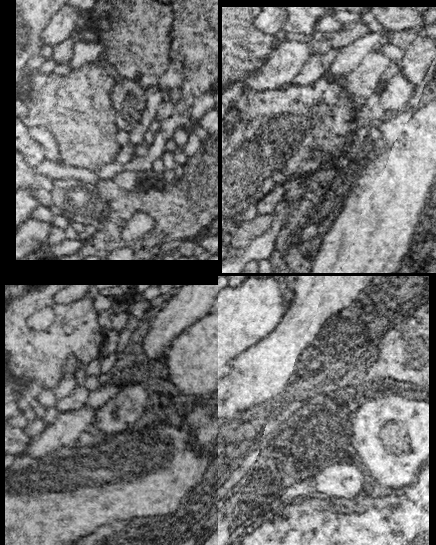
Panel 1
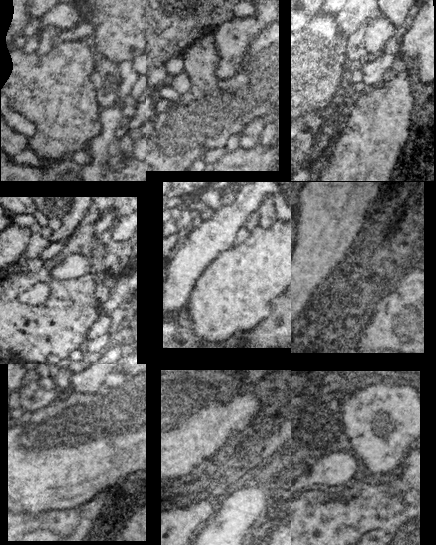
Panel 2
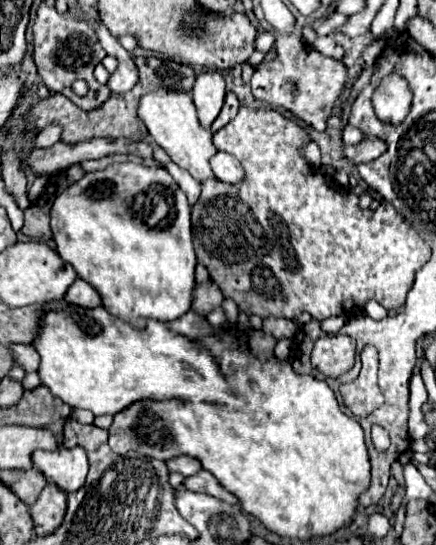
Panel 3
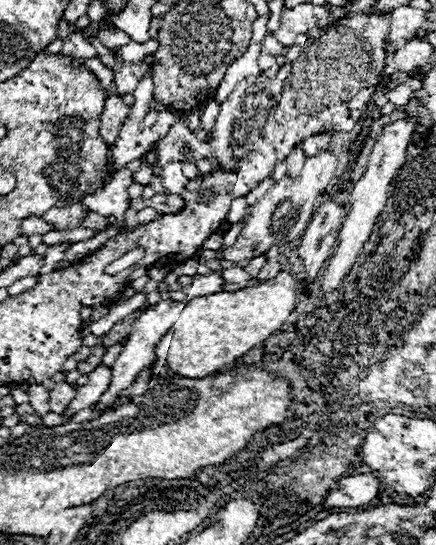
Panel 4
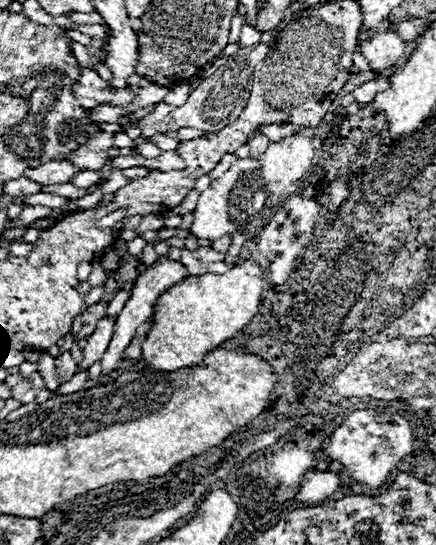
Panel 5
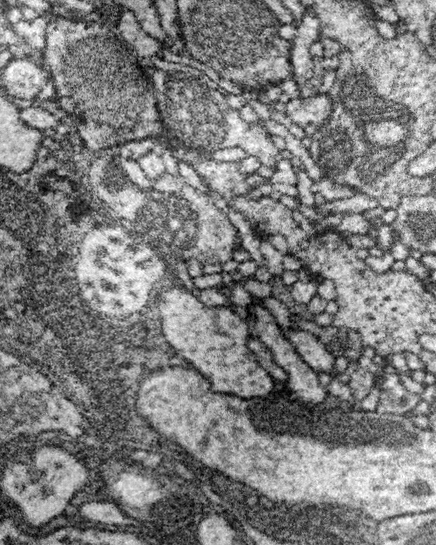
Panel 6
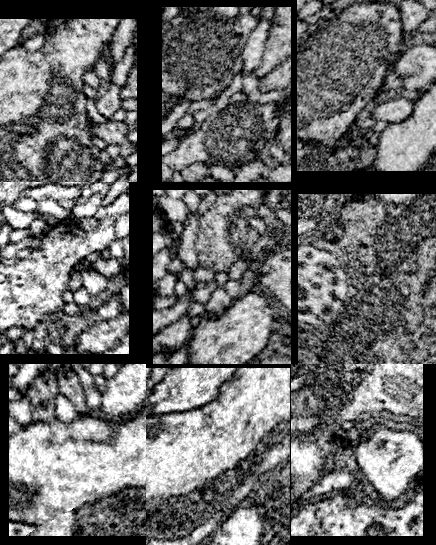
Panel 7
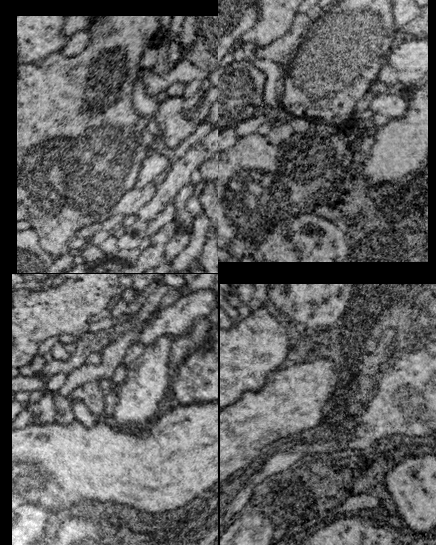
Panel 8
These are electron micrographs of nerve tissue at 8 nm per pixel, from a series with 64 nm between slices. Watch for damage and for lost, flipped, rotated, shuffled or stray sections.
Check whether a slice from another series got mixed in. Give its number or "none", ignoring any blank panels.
3

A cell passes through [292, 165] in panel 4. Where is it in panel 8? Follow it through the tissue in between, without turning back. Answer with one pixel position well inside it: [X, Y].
[282, 132]

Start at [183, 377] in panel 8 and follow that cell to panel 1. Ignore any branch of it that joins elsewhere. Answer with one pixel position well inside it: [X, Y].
[207, 358]

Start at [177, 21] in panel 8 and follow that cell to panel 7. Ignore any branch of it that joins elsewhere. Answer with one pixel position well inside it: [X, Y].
[128, 29]

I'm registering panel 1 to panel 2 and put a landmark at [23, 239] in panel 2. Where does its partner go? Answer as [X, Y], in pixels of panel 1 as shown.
[43, 233]

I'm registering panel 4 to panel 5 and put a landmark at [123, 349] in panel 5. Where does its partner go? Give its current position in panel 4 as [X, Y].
[128, 385]

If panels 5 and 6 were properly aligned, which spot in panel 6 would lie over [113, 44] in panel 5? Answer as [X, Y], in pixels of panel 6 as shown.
[305, 58]

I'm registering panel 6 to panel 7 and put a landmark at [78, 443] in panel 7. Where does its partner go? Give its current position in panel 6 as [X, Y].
[355, 440]

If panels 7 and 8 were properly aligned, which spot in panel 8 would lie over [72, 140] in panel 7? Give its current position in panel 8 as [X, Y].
[112, 138]

